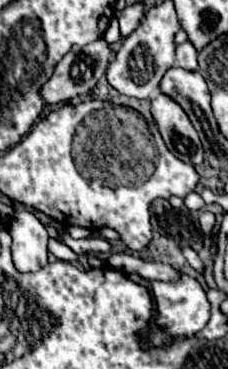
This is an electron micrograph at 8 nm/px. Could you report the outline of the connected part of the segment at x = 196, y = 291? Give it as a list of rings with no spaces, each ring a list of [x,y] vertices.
[[[182,274],[178,282],[150,282],[150,284],[156,300],[156,322],[168,332],[170,338],[194,336],[206,326],[210,318],[210,302],[198,280]]]

